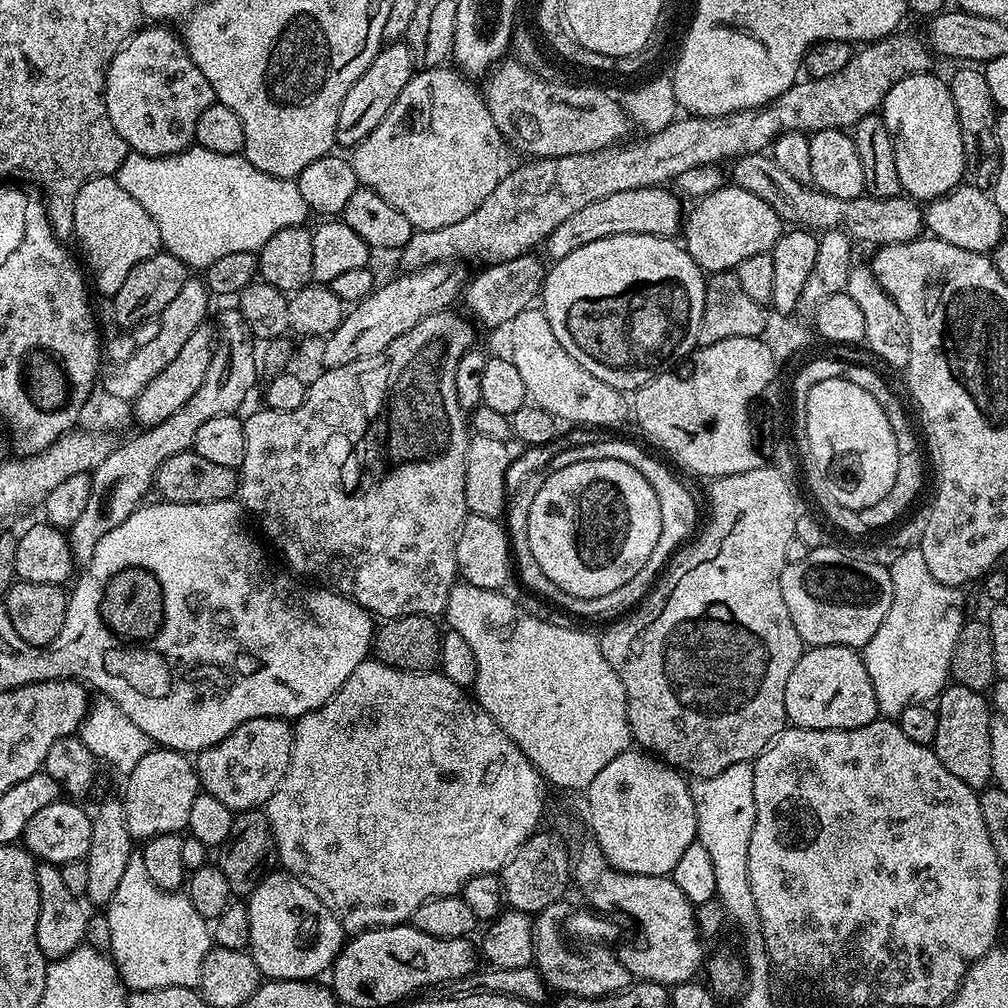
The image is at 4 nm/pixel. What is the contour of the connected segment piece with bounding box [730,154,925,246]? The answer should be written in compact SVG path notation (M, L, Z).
M768 154L741 156L731 168L731 183L742 190L750 190L750 194L758 194L762 202L770 202L781 221L788 226L799 226L805 230L839 230L847 232L853 241L860 243L861 240L871 246L905 244L921 239L925 231L924 208L904 194L894 198L867 194L849 200L834 198L834 194L826 194L815 186L790 178L790 174L786 174L786 170L782 170L782 166L778 166Z

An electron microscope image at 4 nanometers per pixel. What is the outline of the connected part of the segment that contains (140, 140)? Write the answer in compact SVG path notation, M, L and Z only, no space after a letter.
M148 26L129 38L119 54L108 64L104 73L104 111L107 112L114 130L124 139L133 153L141 156L173 156L193 147L196 127L202 110L214 103L210 82L194 66L183 39L176 36L171 27Z

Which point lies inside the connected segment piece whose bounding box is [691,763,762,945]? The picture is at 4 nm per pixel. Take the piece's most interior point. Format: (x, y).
(724, 803)

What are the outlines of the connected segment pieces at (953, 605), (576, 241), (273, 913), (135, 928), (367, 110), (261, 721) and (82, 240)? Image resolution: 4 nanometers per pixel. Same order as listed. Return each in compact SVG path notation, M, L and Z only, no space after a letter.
M917 546L915 548L905 548L895 553L892 564L888 568L888 573L892 579L892 601L890 602L890 610L886 614L886 618L882 618L882 626L878 626L878 630L874 634L874 638L870 638L870 642L864 645L862 655L864 657L864 665L866 666L866 674L870 674L870 682L874 686L874 698L880 707L879 715L884 718L899 718L902 710L906 710L906 706L911 704L928 704L935 701L940 693L944 691L950 680L950 658L954 654L954 642L958 642L958 634L963 626L966 613L964 613L964 592L958 588L951 588L942 582L938 582L938 578L934 578L934 574L930 574L930 570L926 566L926 558L922 558L922 550Z
M671 187L639 188L638 190L622 190L618 194L610 194L607 198L598 198L598 202L590 202L565 218L546 241L547 259L555 262L574 254L574 250L582 250L590 242L598 242L611 236L626 234L642 234L643 236L663 236L672 238L681 231L682 221L686 216L681 197Z
M272 870L256 885L252 895L247 897L250 914L250 955L258 966L261 977L268 980L310 980L315 981L319 972L327 973L332 961L346 943L346 933L336 921L336 915L322 899L315 887L309 886L299 876L283 870Z
M133 854L114 898L106 906L110 922L110 955L120 981L132 992L163 988L199 989L202 962L214 941L209 921L194 910L183 891L167 892L146 874L143 855Z
M388 42L381 47L362 78L358 78L358 82L354 82L350 90L346 90L346 98L342 98L336 127L336 143L341 149L356 148L366 138L366 134L370 134L370 130L374 130L374 126L378 126L378 122L386 118L390 106L394 106L398 94L402 94L406 82L410 82L417 68L418 61L407 43Z
M267 716L266 718L250 718L242 722L222 742L211 744L209 748L203 748L195 753L194 763L196 766L196 776L200 779L200 787L203 791L218 798L218 802L223 802L234 814L245 812L251 808L263 809L268 803L268 799L278 790L286 770L290 766L290 754L292 753L292 733L293 725L287 719L279 716Z
M96 176L79 188L74 202L73 235L87 257L89 268L94 272L93 287L96 286L108 298L122 288L130 270L138 262L152 257L162 248L157 224L146 213L145 208L131 198L112 176Z

